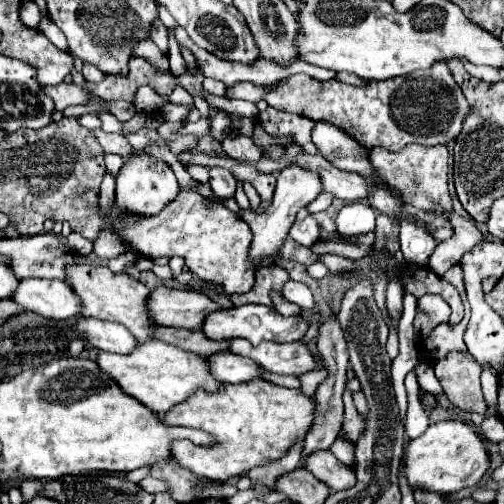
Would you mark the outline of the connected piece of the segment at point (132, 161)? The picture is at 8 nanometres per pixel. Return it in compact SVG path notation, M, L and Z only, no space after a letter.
M133 151L129 157L123 157L123 167L117 175L117 191L115 191L115 205L123 211L133 211L139 215L153 215L161 211L167 203L177 197L179 183L175 179L173 169L145 151Z

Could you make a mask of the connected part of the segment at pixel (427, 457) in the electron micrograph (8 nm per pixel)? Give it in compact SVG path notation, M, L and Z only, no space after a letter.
M439 421L439 423L429 425L429 429L421 437L413 439L405 447L403 457L401 457L401 473L407 477L411 489L413 491L431 491L431 493L439 493L439 495L455 493L459 489L475 485L483 477L487 467L489 467L489 457L487 457L487 451L485 451L485 445L483 445L479 433L461 421Z

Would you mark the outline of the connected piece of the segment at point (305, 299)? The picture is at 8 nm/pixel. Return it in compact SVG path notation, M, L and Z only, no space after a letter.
M287 281L283 287L283 297L295 305L299 305L305 311L317 311L317 301L309 287L299 281Z

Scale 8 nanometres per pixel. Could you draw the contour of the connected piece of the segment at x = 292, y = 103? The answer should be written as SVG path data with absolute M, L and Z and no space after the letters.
M437 61L431 69L423 73L411 73L407 77L391 77L387 81L369 81L369 85L347 85L335 79L317 81L305 73L287 77L275 83L275 91L265 93L263 87L257 87L247 81L231 85L225 91L227 99L247 99L257 103L265 99L271 107L279 111L289 111L305 115L313 121L329 121L341 127L347 135L359 141L363 147L383 147L389 151L399 151L409 143L419 145L447 145L453 141L459 131L465 115L469 113L469 103L455 83L445 61Z

